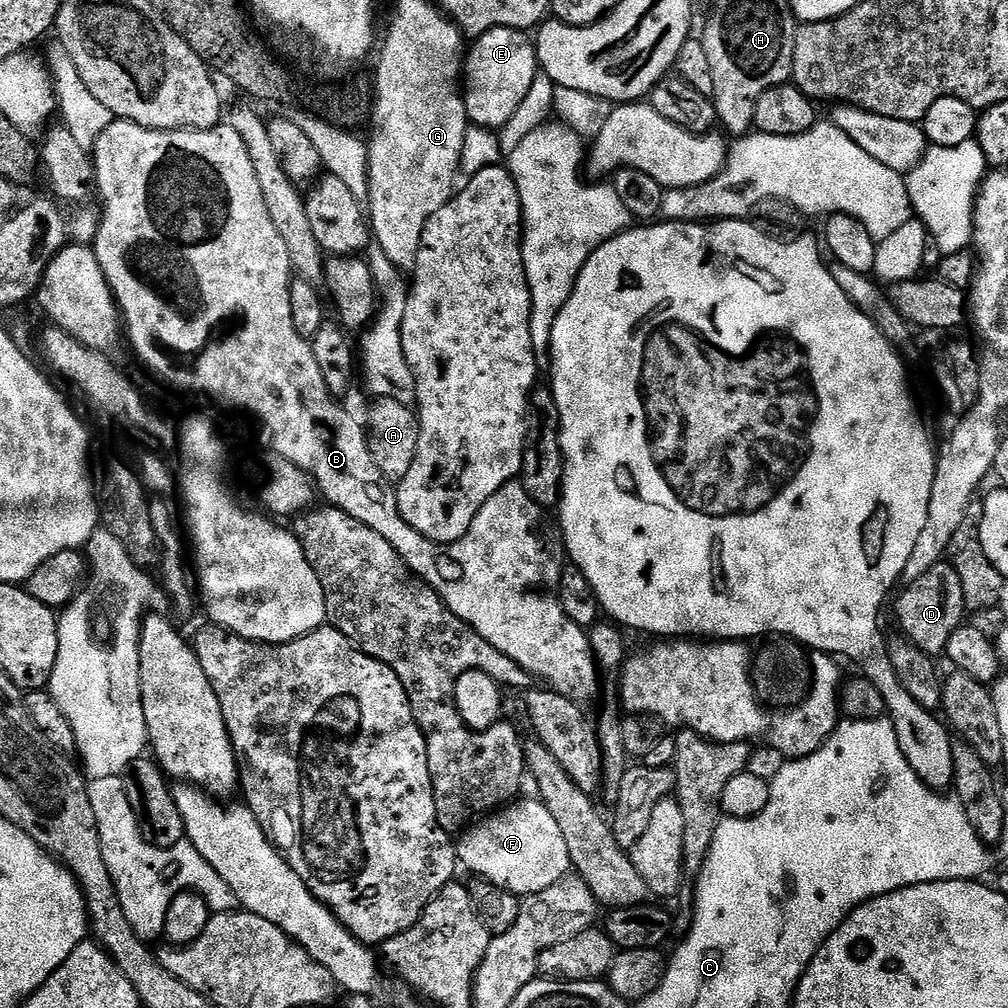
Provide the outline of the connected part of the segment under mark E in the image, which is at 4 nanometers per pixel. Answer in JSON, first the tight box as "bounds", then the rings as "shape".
{"bounds":[462,27,538,130],"shape":[[[494,27],[481,33],[465,57],[462,91],[469,121],[482,128],[498,130],[510,120],[522,104],[530,85],[538,75],[533,39],[523,30]]]}

